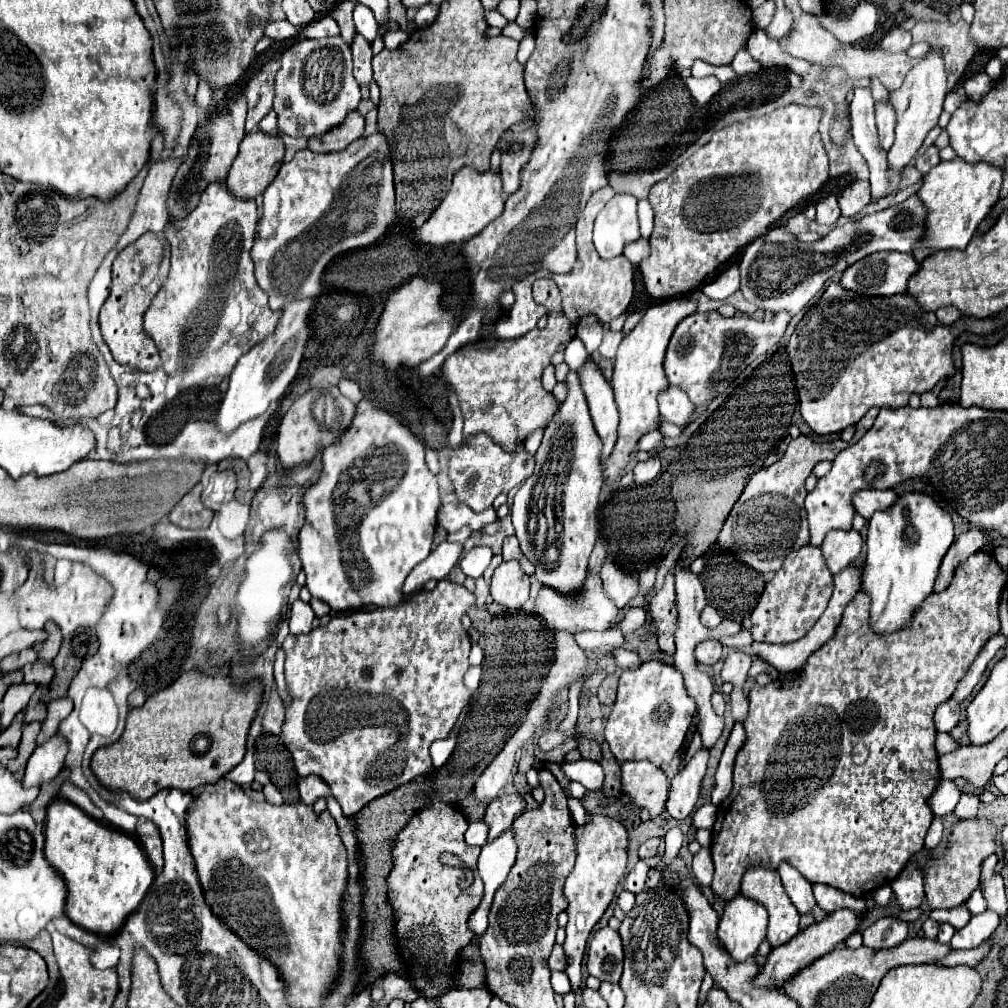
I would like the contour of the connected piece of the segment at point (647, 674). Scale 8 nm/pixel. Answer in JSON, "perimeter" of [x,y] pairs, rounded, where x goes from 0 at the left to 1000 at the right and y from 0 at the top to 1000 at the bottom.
{"perimeter":[[[642,655],[632,665],[624,663],[616,669],[612,694],[608,698],[606,710],[600,720],[600,734],[604,736],[606,746],[614,758],[618,758],[622,754],[644,754],[656,762],[656,760],[664,758],[668,754],[668,750],[674,746],[674,742],[680,734],[680,728],[684,724],[689,702],[691,702],[689,694],[680,685],[678,669],[656,655]]]}

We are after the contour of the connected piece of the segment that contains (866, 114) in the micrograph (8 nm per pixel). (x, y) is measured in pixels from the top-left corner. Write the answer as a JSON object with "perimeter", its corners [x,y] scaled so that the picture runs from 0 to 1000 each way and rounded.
{"perimeter":[[[848,87],[844,99],[844,119],[846,119],[846,141],[850,149],[862,163],[864,169],[864,190],[868,198],[876,196],[876,190],[882,183],[880,177],[880,163],[878,151],[872,147],[870,141],[870,127],[868,127],[868,101],[862,87]]]}

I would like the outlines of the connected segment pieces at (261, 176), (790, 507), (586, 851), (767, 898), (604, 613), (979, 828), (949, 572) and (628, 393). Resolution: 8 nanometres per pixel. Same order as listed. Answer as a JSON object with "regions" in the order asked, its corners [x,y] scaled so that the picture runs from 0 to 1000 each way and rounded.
{"regions":[[[[257,129],[247,131],[241,137],[237,153],[231,159],[229,169],[227,169],[225,181],[229,183],[229,188],[235,194],[249,194],[249,196],[263,190],[263,187],[271,181],[271,177],[275,175],[275,171],[279,167],[281,155],[283,155],[283,143],[281,143],[281,139],[277,135],[269,135],[269,133],[263,133],[263,131],[257,131]]],[[[795,431],[793,435],[785,437],[775,456],[747,470],[737,490],[729,498],[723,514],[719,516],[711,540],[715,544],[725,544],[725,548],[729,548],[733,556],[741,558],[751,567],[771,567],[781,550],[803,540],[801,512],[797,504],[797,496],[801,492],[799,474],[805,470],[811,458],[826,456],[840,442],[842,440],[836,438],[834,435],[824,438],[809,438]]],[[[588,808],[588,813],[584,817],[572,819],[572,853],[570,861],[564,867],[561,875],[561,889],[564,893],[564,917],[563,917],[563,933],[559,937],[561,946],[563,946],[563,968],[566,972],[566,982],[572,984],[576,978],[576,952],[580,946],[580,937],[582,931],[588,923],[588,919],[596,913],[600,901],[610,889],[610,881],[620,869],[620,859],[622,859],[622,837],[624,829],[620,819],[614,813]]],[[[741,861],[735,873],[735,885],[753,893],[763,905],[761,931],[767,940],[779,937],[793,925],[793,905],[783,893],[773,865],[763,861]]],[[[584,569],[582,571],[582,587],[578,587],[578,595],[574,595],[574,599],[563,599],[563,595],[559,595],[559,591],[551,591],[551,587],[547,587],[547,583],[537,583],[535,593],[533,593],[533,607],[545,619],[570,629],[576,625],[590,625],[590,627],[604,625],[604,619],[612,613],[614,603],[610,603],[610,599],[600,591],[596,573]]],[[[959,812],[951,813],[945,819],[943,831],[939,835],[939,841],[924,849],[920,841],[904,849],[904,857],[916,863],[918,867],[918,889],[922,899],[928,901],[947,901],[959,895],[959,891],[965,887],[965,883],[971,879],[971,867],[973,857],[979,849],[983,849],[989,841],[989,819],[979,812]]],[[[963,524],[963,526],[955,528],[955,530],[951,530],[951,532],[947,534],[947,538],[943,540],[943,544],[939,546],[939,550],[938,550],[938,554],[936,554],[934,562],[932,562],[934,565],[932,565],[930,575],[928,575],[928,587],[938,585],[938,583],[941,581],[943,573],[945,573],[947,563],[949,563],[959,552],[963,552],[963,550],[969,548],[969,546],[973,546],[975,542],[987,544],[987,542],[989,542],[989,540],[987,540],[987,534],[985,534],[983,530],[971,526],[971,524]]],[[[674,296],[674,298],[662,298],[650,304],[644,304],[642,310],[638,312],[636,319],[618,335],[618,339],[614,341],[612,347],[612,355],[610,355],[610,369],[608,369],[608,389],[610,389],[610,399],[614,405],[614,435],[612,440],[606,448],[606,452],[602,454],[600,460],[600,476],[608,478],[624,460],[628,446],[632,442],[632,437],[644,429],[650,427],[652,423],[652,415],[654,415],[654,405],[652,405],[652,391],[662,385],[662,373],[658,369],[658,357],[660,357],[660,349],[662,349],[662,341],[666,337],[666,331],[670,327],[670,323],[684,312],[688,312],[691,308],[691,300],[686,300],[682,296]]]]}

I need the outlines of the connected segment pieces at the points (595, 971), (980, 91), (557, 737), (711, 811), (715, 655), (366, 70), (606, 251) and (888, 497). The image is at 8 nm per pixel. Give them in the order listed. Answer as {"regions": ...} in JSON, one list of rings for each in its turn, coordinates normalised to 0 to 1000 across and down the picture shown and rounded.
{"regions":[[[[600,919],[588,929],[584,937],[582,962],[596,974],[612,976],[616,970],[616,960],[618,960],[618,938],[614,925]]],[[[971,71],[971,73],[963,75],[955,83],[955,87],[959,91],[959,97],[963,97],[963,99],[973,99],[983,89],[983,85],[985,85],[985,81],[983,81],[983,77],[977,71]]],[[[543,724],[543,726],[535,732],[535,742],[543,746],[543,744],[553,742],[557,736],[561,736],[559,726],[555,726],[555,724]]],[[[697,798],[697,800],[688,808],[688,819],[689,819],[689,821],[705,823],[707,817],[709,817],[709,810],[711,810],[711,800],[707,800],[707,798]]],[[[697,635],[689,643],[689,655],[693,659],[707,661],[715,653],[715,639],[711,635]]],[[[352,34],[350,42],[350,75],[356,79],[356,83],[366,83],[370,79],[370,69],[368,69],[368,44],[364,38],[360,38],[358,34]]],[[[610,192],[590,216],[590,248],[596,256],[604,258],[616,254],[618,246],[634,236],[632,196],[628,196],[626,192]]],[[[852,486],[846,490],[844,496],[850,508],[862,516],[866,508],[880,506],[880,502],[890,496],[890,490],[886,486]]]]}

